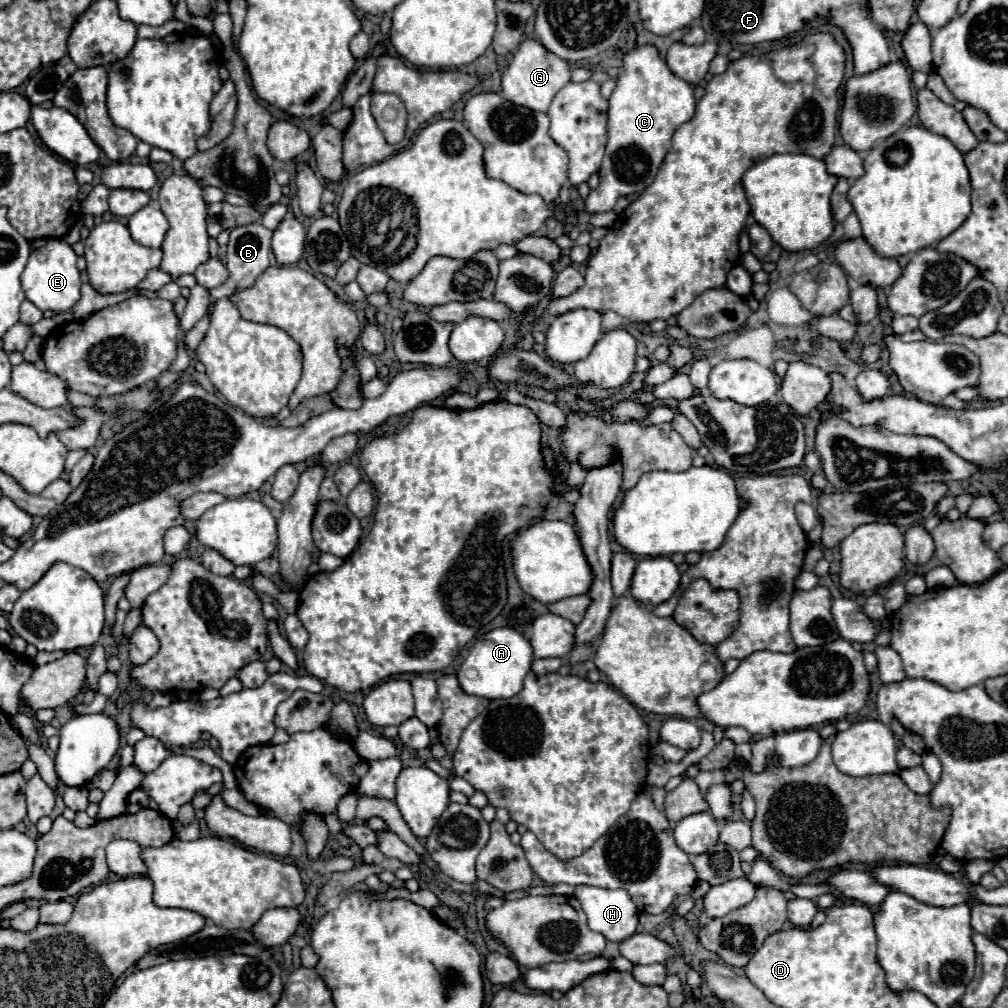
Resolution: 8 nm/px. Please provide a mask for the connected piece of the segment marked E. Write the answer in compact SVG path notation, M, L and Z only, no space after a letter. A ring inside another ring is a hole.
M50 238L44 248L36 248L30 254L30 260L22 272L22 288L26 298L36 304L42 312L68 312L80 298L80 272L76 268L76 254L72 246L68 246L60 238Z

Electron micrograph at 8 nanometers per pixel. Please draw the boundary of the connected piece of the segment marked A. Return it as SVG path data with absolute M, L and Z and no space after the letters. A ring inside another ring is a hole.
M494 628L474 642L468 658L460 666L458 680L466 694L482 696L488 700L512 698L522 692L522 684L532 668L532 660L532 644L520 632L514 628Z

